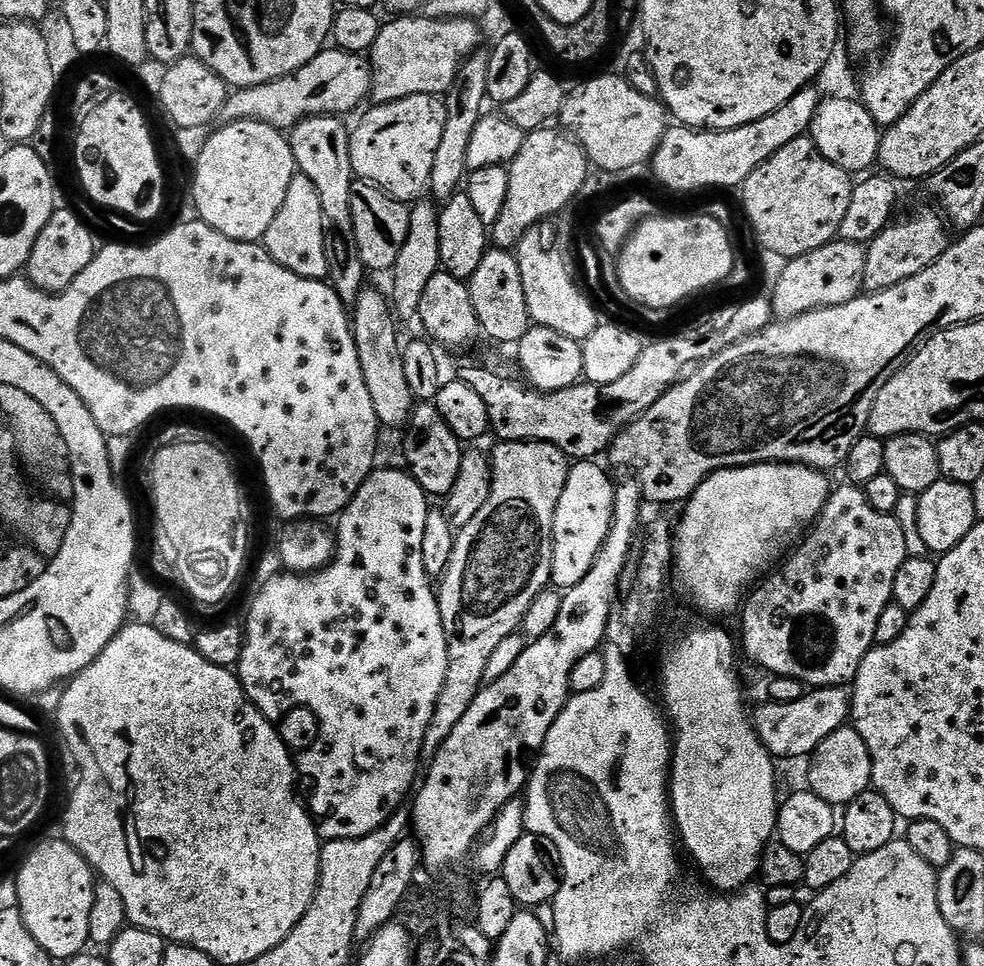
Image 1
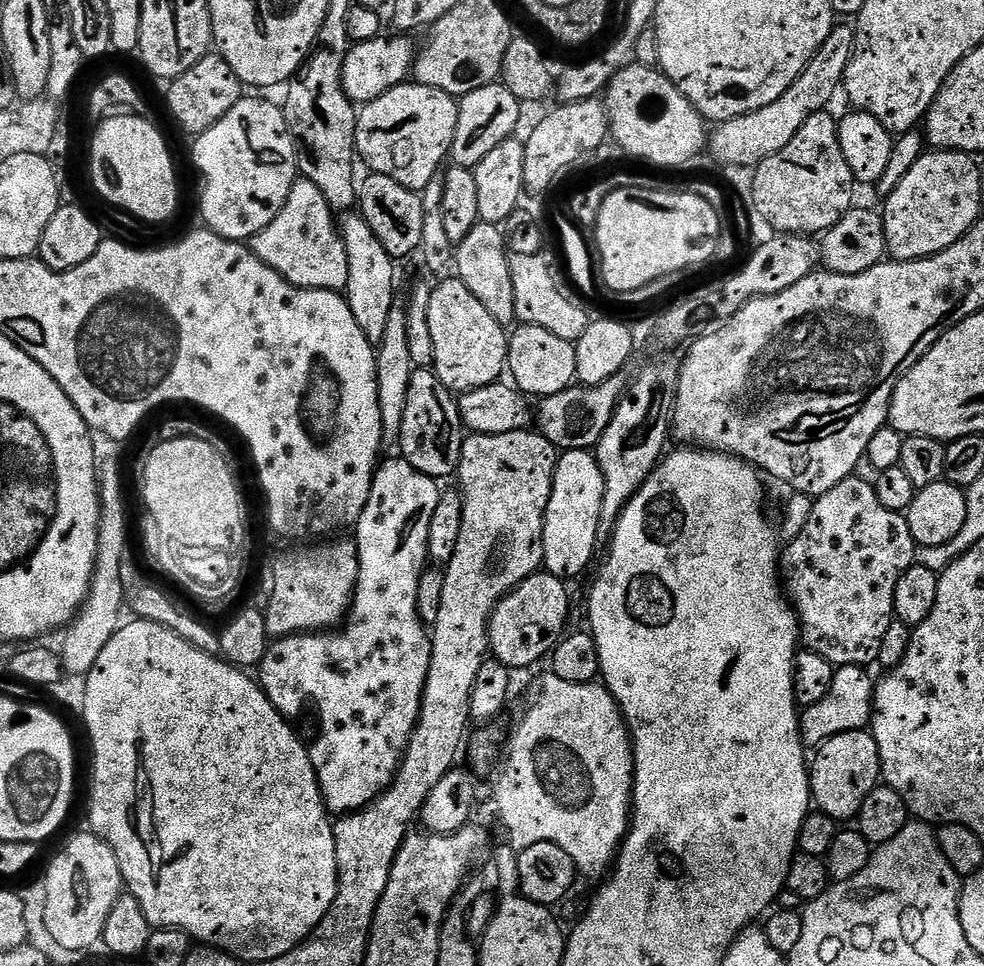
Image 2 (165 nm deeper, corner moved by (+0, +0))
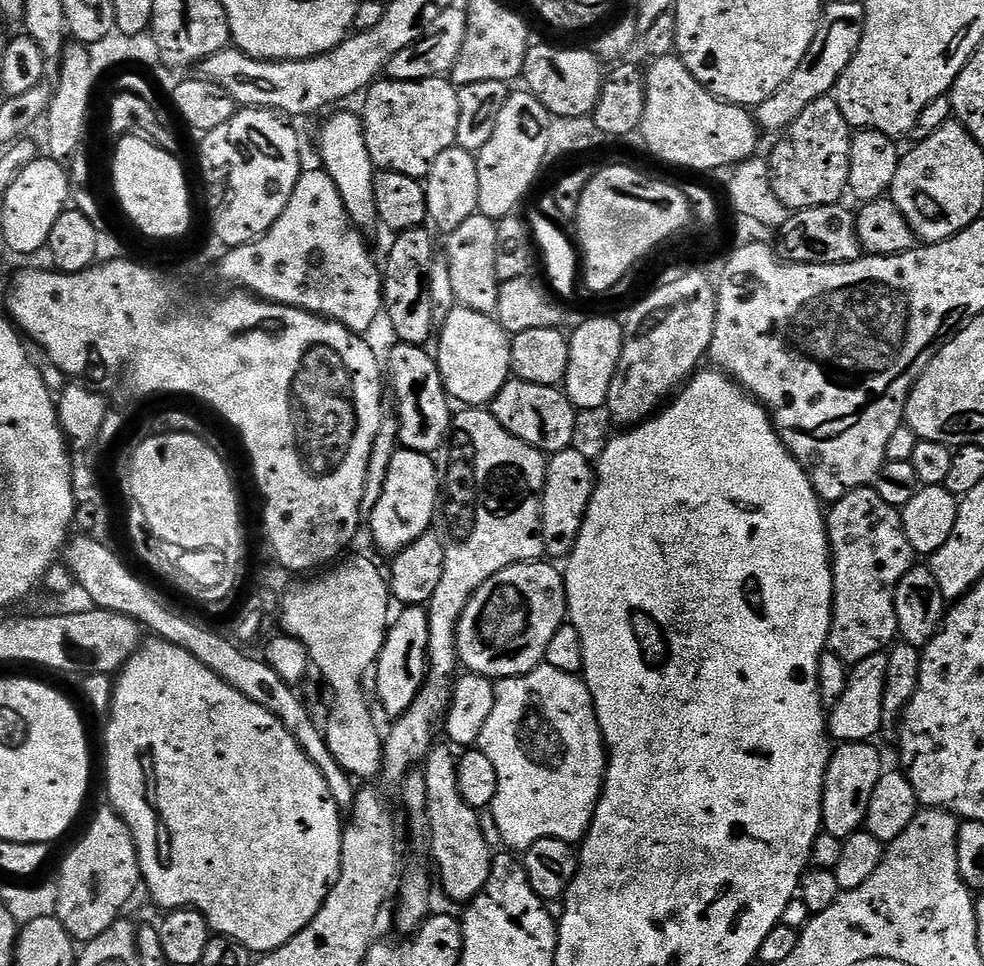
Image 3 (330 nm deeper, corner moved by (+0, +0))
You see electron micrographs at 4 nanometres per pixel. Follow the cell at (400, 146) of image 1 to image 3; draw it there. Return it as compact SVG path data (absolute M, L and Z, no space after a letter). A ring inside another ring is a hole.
M443 76L426 78L425 80L389 80L381 78L363 93L364 137L366 150L370 150L370 158L377 169L386 172L397 172L417 178L427 178L433 162L446 150L456 144L458 134L458 114L460 113L460 94L457 85Z

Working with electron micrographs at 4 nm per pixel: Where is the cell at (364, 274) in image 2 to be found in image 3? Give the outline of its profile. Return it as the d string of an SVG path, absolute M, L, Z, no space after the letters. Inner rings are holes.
M333 111L324 129L320 132L320 160L323 171L338 186L338 194L342 194L342 202L346 206L346 212L353 224L364 233L374 249L375 255L387 258L394 246L397 233L390 230L380 221L378 214L378 202L374 198L374 182L378 171L370 158L370 150L366 150L366 138L364 137L364 122L359 115L352 112Z

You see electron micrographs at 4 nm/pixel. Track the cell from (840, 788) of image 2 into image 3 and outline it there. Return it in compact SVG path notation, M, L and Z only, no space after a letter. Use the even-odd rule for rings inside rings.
M872 742L840 744L832 753L828 773L824 779L822 828L834 838L845 841L865 827L870 810L870 798L874 798L874 786L878 786L882 775L880 752L876 746Z

